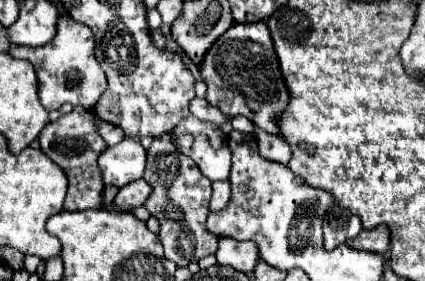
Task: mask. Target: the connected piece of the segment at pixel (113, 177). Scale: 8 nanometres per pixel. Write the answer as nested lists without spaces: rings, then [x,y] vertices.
[[[125,138],[113,148],[107,148],[99,156],[99,168],[103,172],[103,182],[111,186],[125,186],[133,180],[143,178],[147,152],[135,138]]]

